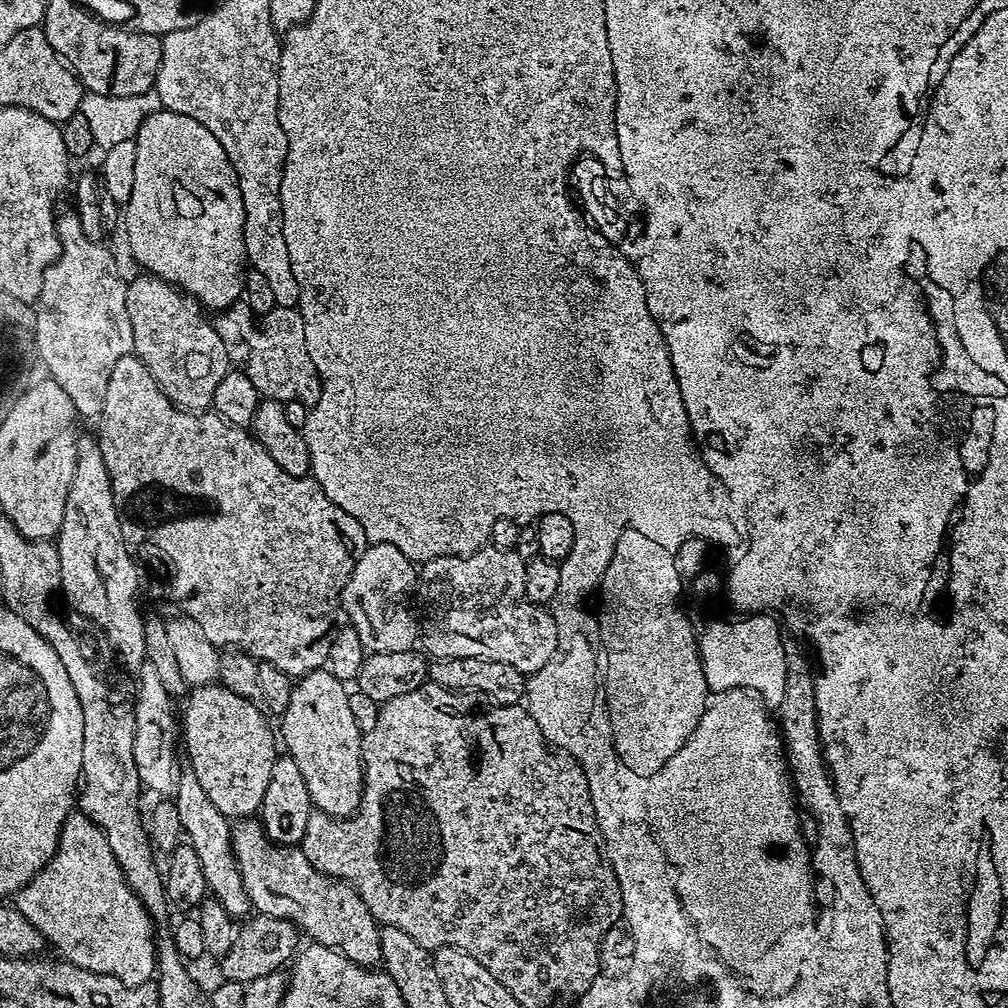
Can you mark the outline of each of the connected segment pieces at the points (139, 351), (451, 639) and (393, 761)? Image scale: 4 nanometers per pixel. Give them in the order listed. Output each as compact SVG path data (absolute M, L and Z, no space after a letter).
M139 275L127 281L126 290L126 314L130 318L130 330L134 330L132 346L135 355L147 366L160 389L172 399L176 407L207 409L218 382L230 370L228 347L224 345L222 338L218 338L218 330L214 330L212 320L204 317L205 313L181 289L169 284L167 280L159 280L157 276Z
M485 546L469 556L435 556L419 569L418 592L424 595L429 618L455 655L486 656L489 660L506 662L519 672L533 674L550 661L558 646L557 620L547 607L530 602L526 594L525 557L511 547L492 547Z
M424 682L419 686L412 686L402 693L395 694L388 700L383 701L379 707L377 714L377 722L373 729L365 731L362 736L362 764L366 769L366 777L370 780L375 780L376 784L384 784L384 792L388 792L388 800L392 800L392 808L388 807L387 817L392 816L392 828L388 828L388 832L392 832L392 836L388 836L388 852L392 852L392 872L388 872L388 880L392 880L392 893L388 894L384 891L377 891L375 893L376 902L371 905L373 918L376 922L381 922L383 925L391 928L401 928L406 934L410 934L410 938L414 938L414 942L418 942L418 946L433 950L444 945L451 945L457 948L461 953L473 952L476 955L476 964L481 968L490 970L490 974L494 974L494 978L498 982L505 984L512 993L513 998L518 1001L527 1001L527 996L545 996L546 999L552 1000L557 996L560 1000L568 1000L568 1002L575 1001L584 991L594 982L595 976L600 972L602 948L600 943L608 936L608 931L611 930L615 924L621 923L624 915L624 904L626 901L625 889L616 892L616 885L612 884L612 872L608 872L608 864L604 864L604 860L600 860L600 853L606 850L603 842L606 839L605 833L602 831L602 825L597 820L597 810L592 804L591 792L588 789L588 772L576 772L575 760L568 756L564 760L565 768L559 772L558 769L552 765L552 756L550 753L550 745L548 739L542 734L542 730L538 722L528 711L527 707L520 704L497 704L488 698L481 698L477 693L469 692L467 690L453 690L451 688L444 688L440 684L431 682Z

